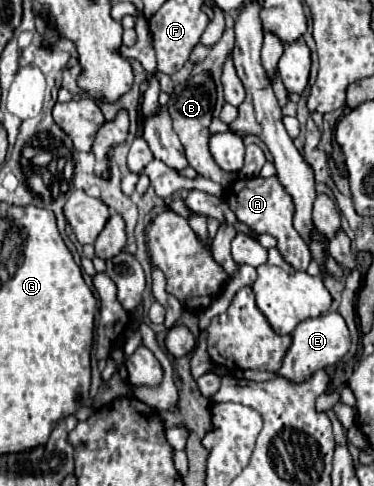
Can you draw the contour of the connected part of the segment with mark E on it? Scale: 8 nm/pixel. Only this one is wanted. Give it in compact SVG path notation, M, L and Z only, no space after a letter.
M329 312L329 314L323 314L319 318L307 318L303 322L299 322L297 328L293 330L291 346L289 346L287 354L283 356L281 368L275 374L287 378L293 384L303 384L317 370L323 370L323 368L339 362L347 354L349 342L351 342L349 330L345 326L345 320L337 312Z

